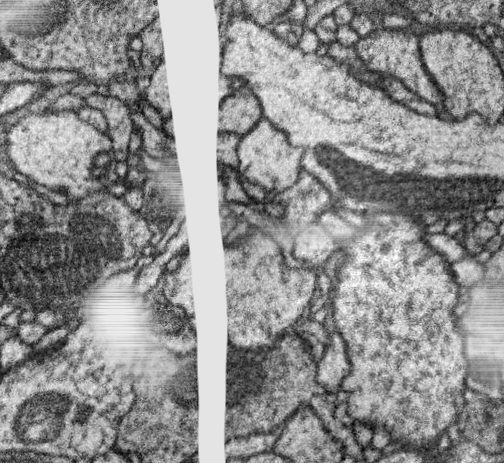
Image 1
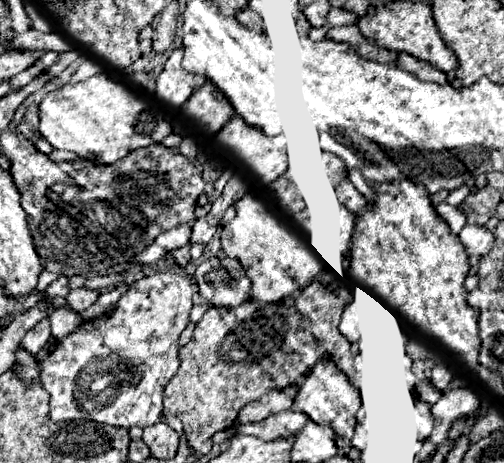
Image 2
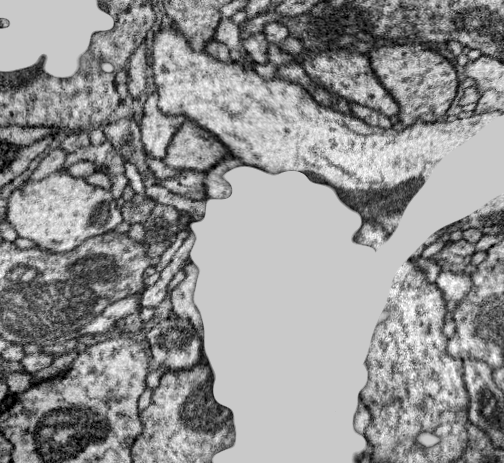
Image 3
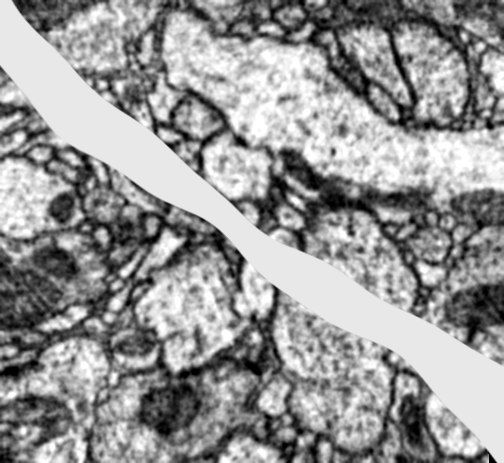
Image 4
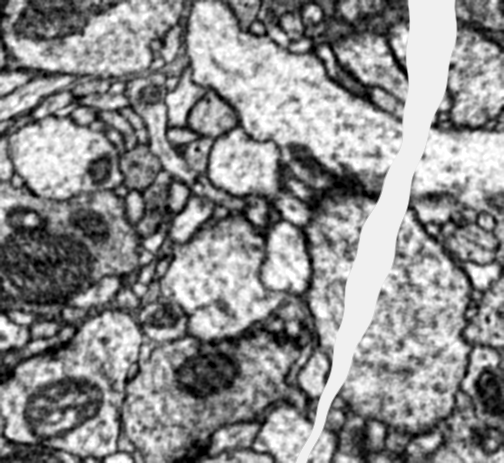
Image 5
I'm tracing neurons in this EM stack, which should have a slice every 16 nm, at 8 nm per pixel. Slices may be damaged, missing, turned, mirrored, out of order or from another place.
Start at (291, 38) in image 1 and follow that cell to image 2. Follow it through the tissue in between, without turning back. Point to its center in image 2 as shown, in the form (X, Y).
(246, 17)

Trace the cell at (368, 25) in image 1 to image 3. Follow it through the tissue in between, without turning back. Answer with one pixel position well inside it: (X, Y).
(293, 46)

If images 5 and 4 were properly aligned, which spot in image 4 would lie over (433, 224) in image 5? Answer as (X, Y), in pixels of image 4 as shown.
(393, 224)

